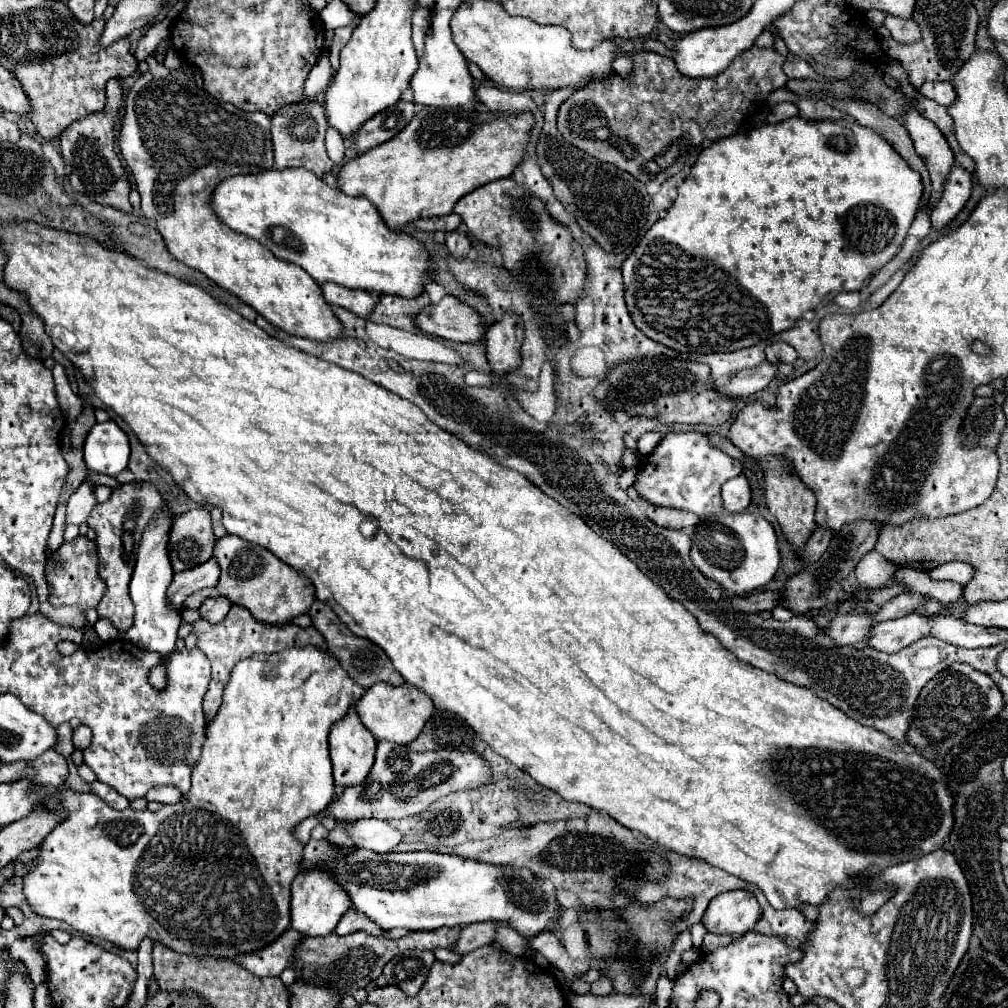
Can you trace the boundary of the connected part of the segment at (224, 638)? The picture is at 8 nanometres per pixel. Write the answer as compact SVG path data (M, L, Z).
M233 605L231 611L227 613L227 617L221 623L209 623L209 621L197 621L193 631L197 633L197 647L209 657L211 665L213 665L213 677L209 683L209 689L205 693L203 699L203 711L205 711L205 719L213 721L219 705L221 705L221 695L225 689L225 683L229 679L231 669L235 667L235 663L239 659L245 659L253 653L275 653L275 651L283 651L287 647L319 647L321 651L327 649L327 643L323 639L323 635L315 629L315 627L307 627L301 629L297 625L283 625L283 627L267 627L259 621L255 621L249 611L241 605Z

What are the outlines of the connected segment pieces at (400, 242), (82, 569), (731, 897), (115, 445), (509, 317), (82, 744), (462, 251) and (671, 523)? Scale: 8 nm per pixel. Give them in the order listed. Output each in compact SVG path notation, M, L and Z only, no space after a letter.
M271 169L257 175L235 175L225 179L213 191L215 213L235 231L245 233L263 243L275 257L303 267L319 285L333 281L349 289L363 289L379 295L419 297L431 279L427 249L407 233L393 231L381 219L377 207L365 197L349 197L337 187L329 187L323 179L305 169L279 171Z
M79 535L73 541L63 541L63 545L47 555L45 579L49 583L49 601L53 605L77 605L81 609L95 609L107 591L105 581L99 577L99 555L97 543Z
M727 891L717 895L705 915L703 925L707 931L717 931L717 935L737 935L749 933L761 919L761 907L749 891Z
M115 421L93 425L85 439L85 465L89 471L117 475L127 467L129 439Z
M505 311L485 333L487 359L493 373L503 375L519 367L521 343L523 343L523 319L511 311Z
M79 725L73 733L73 743L75 749L87 749L91 743L91 729L87 725Z
M455 229L455 231L445 235L445 245L447 245L447 249L449 249L449 253L453 257L463 259L467 255L467 251L471 249L471 239L469 239L469 235L465 231Z
M647 505L647 515L653 517L659 527L667 527L667 529L685 529L697 523L697 517L693 513L665 509L665 507L659 509L655 505Z

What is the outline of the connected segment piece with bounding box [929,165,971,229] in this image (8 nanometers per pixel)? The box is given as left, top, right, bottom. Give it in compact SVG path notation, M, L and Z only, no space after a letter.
M955 165L945 183L941 201L929 213L933 227L943 229L945 225L949 225L957 217L957 213L965 207L969 197L971 197L971 175L963 171L963 167Z

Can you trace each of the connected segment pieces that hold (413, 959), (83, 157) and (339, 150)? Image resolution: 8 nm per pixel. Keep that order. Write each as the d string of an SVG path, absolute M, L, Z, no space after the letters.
M407 951L407 955L397 955L391 959L385 965L383 975L389 985L407 991L407 995L417 995L433 963L435 955L431 951Z
M111 79L107 83L107 105L101 113L93 113L87 115L83 119L79 119L75 125L71 125L67 129L67 149L61 149L63 159L69 167L69 179L75 191L89 195L91 199L95 199L101 205L111 205L117 207L121 211L131 211L131 203L129 203L129 181L127 181L127 173L113 149L113 127L119 121L119 107L123 103L123 93L121 93L121 85L117 79Z
M331 127L327 129L325 145L327 145L327 155L331 157L331 161L337 163L337 165L341 165L341 163L343 163L343 151L345 151L343 139L341 139L341 135L339 135L335 129L331 129Z

